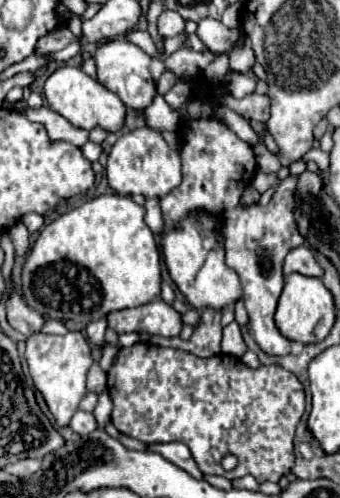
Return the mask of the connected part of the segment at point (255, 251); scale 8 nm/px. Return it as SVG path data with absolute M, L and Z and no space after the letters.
M185 120L179 126L179 138L183 182L159 200L165 228L177 226L177 222L191 210L205 210L223 218L225 262L241 280L243 302L249 312L249 330L263 352L273 356L289 354L289 340L281 336L275 326L275 308L283 290L283 258L289 250L303 244L303 236L299 234L293 218L297 176L285 178L267 206L241 206L239 196L255 176L255 156L251 144L243 142L219 120Z

